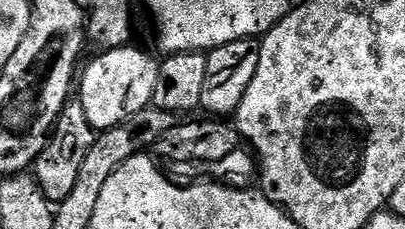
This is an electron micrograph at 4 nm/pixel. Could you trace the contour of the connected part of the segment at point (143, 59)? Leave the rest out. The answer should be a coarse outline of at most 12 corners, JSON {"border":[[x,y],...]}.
{"border":[[141,48],[102,51],[80,75],[94,132],[150,107],[158,61]]}

